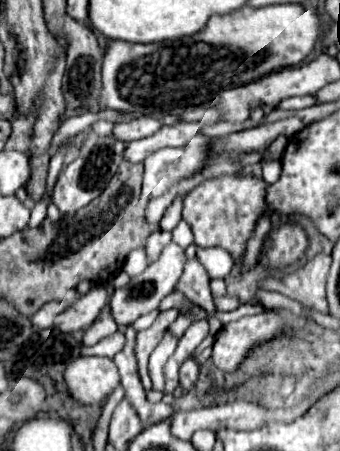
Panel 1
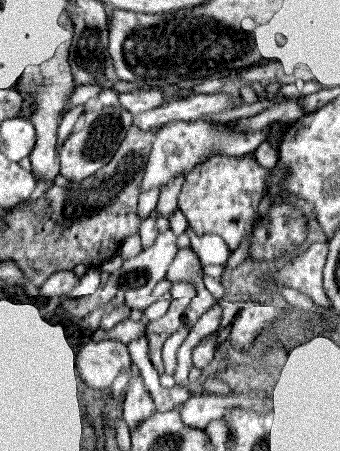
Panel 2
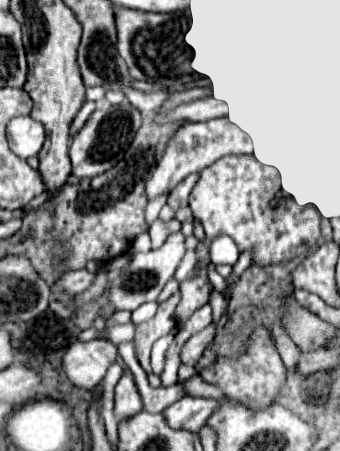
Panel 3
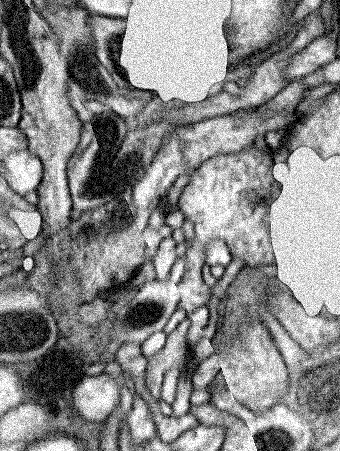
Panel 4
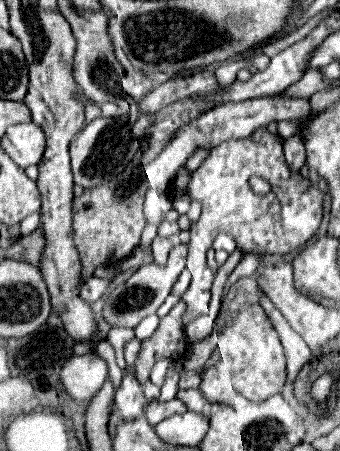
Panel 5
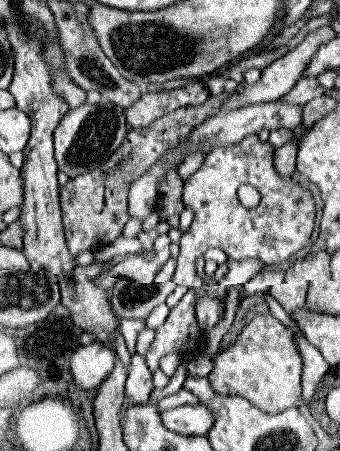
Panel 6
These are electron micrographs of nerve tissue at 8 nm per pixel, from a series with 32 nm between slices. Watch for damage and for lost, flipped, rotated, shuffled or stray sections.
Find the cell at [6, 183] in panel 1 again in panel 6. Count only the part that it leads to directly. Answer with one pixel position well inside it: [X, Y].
[10, 130]

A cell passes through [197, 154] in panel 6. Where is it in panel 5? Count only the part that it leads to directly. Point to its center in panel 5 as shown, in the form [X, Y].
[194, 162]

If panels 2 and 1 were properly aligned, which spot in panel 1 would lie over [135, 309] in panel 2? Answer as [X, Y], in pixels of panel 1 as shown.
[120, 324]

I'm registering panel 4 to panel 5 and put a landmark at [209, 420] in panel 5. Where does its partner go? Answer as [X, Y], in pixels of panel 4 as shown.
[222, 434]

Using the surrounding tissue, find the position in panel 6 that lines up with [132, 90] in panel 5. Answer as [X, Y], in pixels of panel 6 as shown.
[122, 102]

